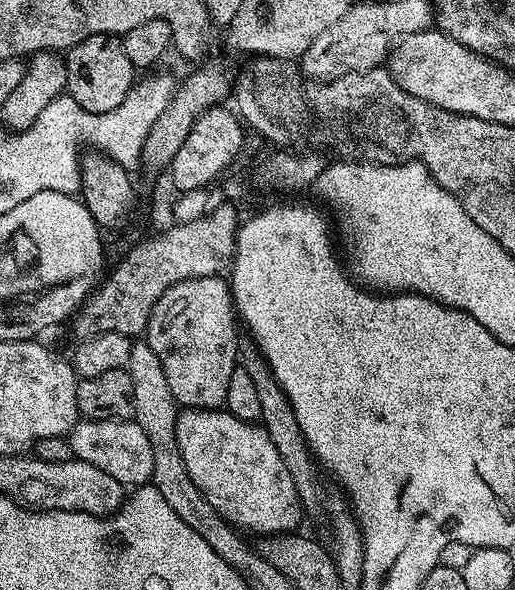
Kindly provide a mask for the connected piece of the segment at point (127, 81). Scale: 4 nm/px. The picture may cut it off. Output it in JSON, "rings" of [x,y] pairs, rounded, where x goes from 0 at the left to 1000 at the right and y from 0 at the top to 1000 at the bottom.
{"rings":[[[200,58],[175,61],[130,86],[132,149],[130,158],[167,190],[196,193],[221,190],[260,144],[260,115],[252,108],[252,95],[245,95],[245,81],[231,63]]]}

